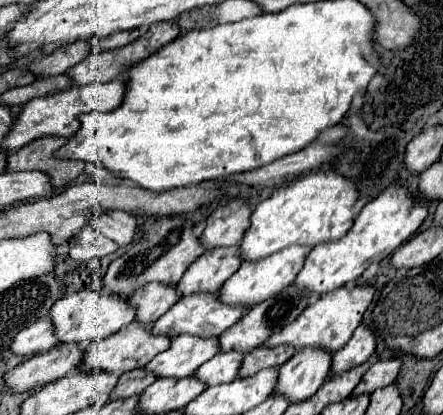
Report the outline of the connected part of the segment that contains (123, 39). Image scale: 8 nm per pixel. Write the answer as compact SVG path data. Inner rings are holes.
M138 29L111 34L111 36L103 38L103 40L95 40L95 36L93 36L93 38L91 38L91 46L93 46L93 52L113 50L113 48L123 47L139 37L140 33Z

